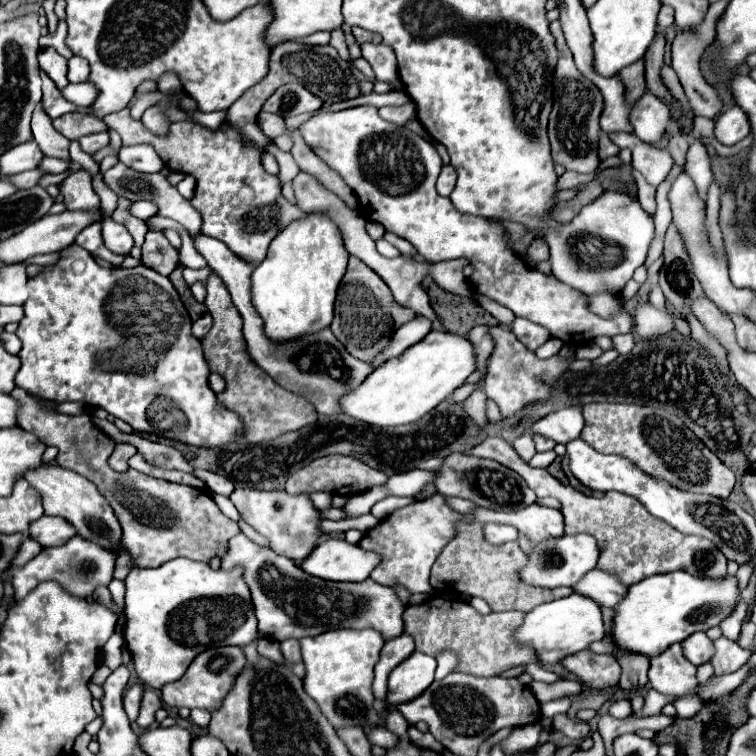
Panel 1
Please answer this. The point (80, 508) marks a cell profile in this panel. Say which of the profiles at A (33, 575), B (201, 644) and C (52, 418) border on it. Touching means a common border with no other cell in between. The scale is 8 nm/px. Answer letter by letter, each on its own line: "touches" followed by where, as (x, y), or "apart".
A: touches (103, 547)
B: touches (128, 573)
C: touches (107, 503)

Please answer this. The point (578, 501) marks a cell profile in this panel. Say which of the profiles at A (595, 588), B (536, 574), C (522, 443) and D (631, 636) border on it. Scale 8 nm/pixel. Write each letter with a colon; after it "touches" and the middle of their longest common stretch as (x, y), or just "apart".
A: touches (615, 573)
B: touches (595, 541)
C: touches (517, 453)
D: touches (674, 571)

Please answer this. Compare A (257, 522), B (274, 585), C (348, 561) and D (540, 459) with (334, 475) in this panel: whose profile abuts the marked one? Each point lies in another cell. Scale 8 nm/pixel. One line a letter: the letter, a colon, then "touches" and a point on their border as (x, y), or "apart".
A: touches (295, 495)
B: apart
C: apart
D: apart

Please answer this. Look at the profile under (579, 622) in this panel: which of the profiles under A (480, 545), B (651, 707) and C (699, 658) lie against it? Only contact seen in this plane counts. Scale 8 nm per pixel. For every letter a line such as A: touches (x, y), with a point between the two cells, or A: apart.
A: touches (533, 608)
B: apart
C: apart

